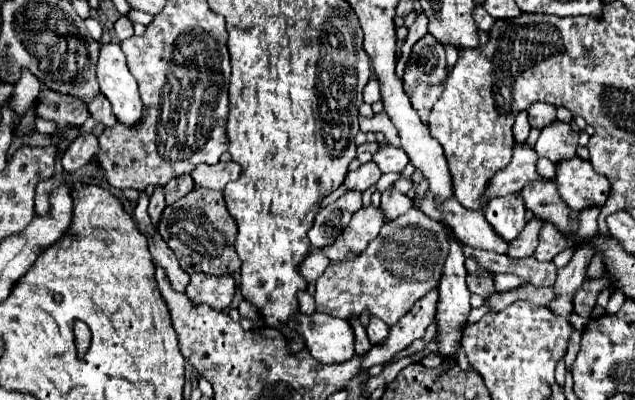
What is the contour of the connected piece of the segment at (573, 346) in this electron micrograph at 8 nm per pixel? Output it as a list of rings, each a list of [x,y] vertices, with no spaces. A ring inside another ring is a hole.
[[[574,331],[570,337],[569,344],[567,347],[567,353],[564,357],[565,365],[567,369],[572,369],[574,360],[576,359],[577,352],[580,349],[580,342],[582,338],[582,333],[579,331]]]

